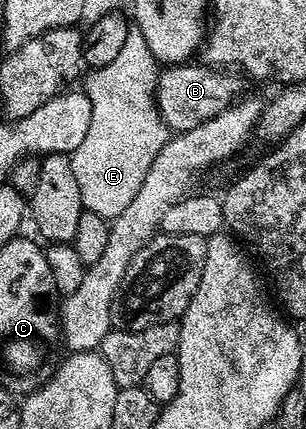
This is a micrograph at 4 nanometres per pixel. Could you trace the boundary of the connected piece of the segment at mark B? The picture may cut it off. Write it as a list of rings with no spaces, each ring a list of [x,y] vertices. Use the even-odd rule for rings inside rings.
[[[194,65],[167,66],[157,78],[158,89],[154,93],[154,101],[158,104],[160,117],[174,133],[196,129],[196,125],[231,107],[243,94],[241,74],[205,65],[190,66]]]

